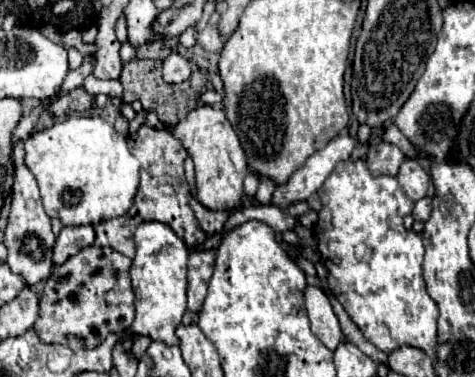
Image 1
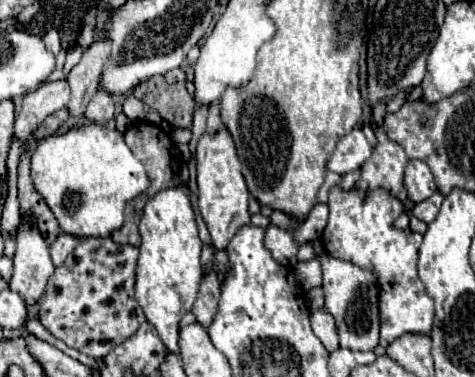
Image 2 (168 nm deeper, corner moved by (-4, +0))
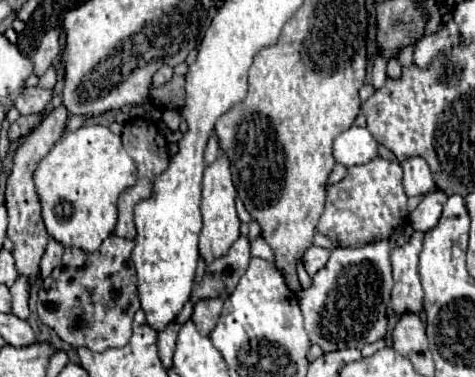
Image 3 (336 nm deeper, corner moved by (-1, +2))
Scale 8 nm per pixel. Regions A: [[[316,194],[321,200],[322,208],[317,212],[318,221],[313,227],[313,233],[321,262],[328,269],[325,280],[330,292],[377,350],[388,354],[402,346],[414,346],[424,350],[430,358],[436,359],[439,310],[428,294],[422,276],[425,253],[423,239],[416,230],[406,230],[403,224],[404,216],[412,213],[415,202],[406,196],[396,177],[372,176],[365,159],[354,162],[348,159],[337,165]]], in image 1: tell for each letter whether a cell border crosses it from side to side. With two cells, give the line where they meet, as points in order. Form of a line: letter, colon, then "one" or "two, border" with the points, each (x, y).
A: one

